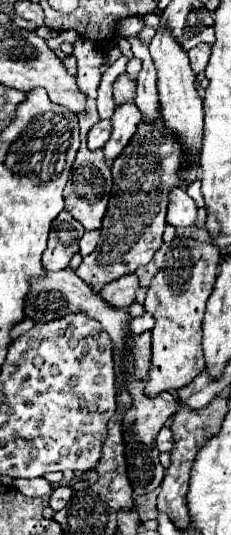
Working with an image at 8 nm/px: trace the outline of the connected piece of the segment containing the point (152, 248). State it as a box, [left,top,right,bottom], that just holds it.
[76,119,184,293]

